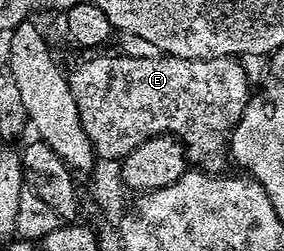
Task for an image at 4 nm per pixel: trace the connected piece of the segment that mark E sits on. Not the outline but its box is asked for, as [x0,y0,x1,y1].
[68,53,252,177]

